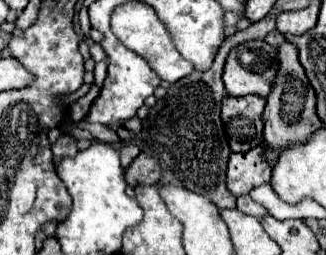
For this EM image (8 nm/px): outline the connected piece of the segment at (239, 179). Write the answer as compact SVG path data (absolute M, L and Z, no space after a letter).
M263 145L247 153L231 153L227 167L227 189L233 195L247 195L253 187L269 183L271 165L263 157Z

